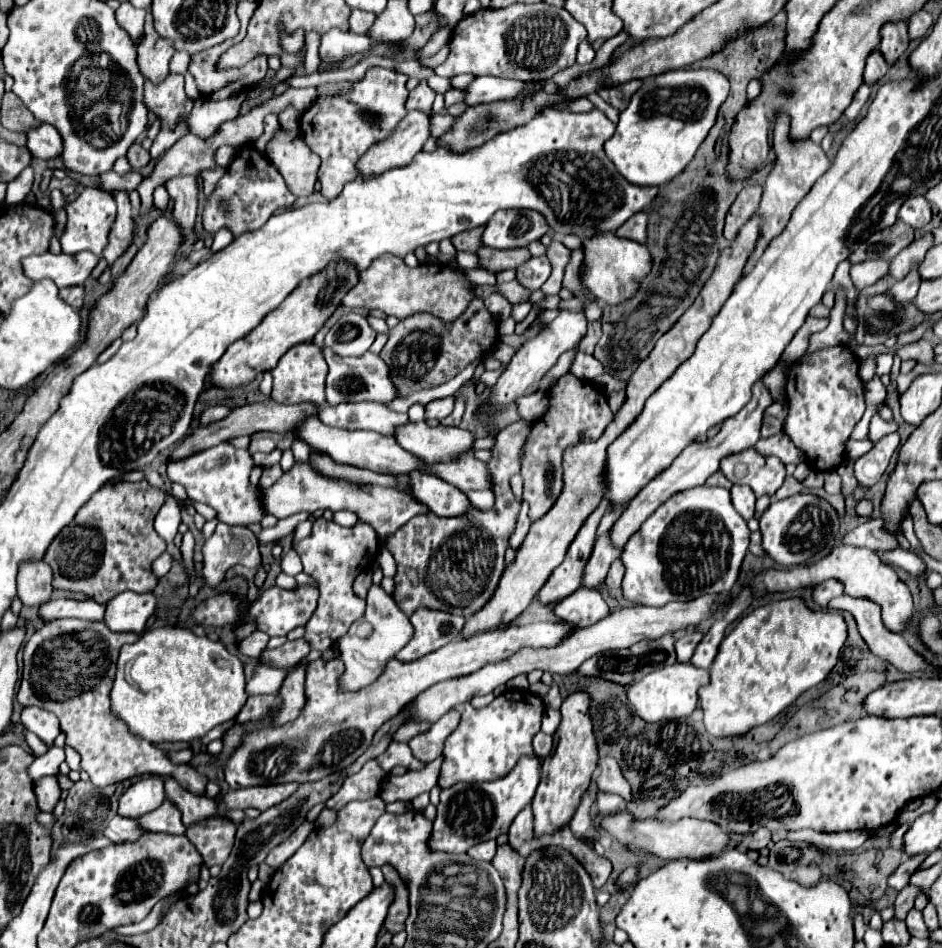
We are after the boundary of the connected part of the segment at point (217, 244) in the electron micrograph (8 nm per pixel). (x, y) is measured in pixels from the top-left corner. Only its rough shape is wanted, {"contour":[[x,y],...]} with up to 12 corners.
{"contour":[[229,227],[215,233],[213,251],[227,247],[235,237]]}

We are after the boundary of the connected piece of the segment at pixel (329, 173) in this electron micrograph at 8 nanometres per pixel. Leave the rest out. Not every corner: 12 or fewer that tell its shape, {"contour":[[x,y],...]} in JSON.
{"contour":[[367,69],[301,115],[325,199],[407,115],[407,75]]}

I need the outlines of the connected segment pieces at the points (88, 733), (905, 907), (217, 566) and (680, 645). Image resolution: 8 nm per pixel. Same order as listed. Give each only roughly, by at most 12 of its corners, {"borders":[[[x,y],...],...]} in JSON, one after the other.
{"borders":[[[43,623],[23,647],[17,693],[59,717],[99,789],[173,777],[205,793],[189,763],[111,715],[123,633]],[[907,885],[895,899],[895,917],[905,919],[921,887]],[[217,523],[203,545],[203,577],[215,587],[235,563],[263,564],[255,533]],[[689,631],[675,643],[677,661],[691,661],[703,633]]]}

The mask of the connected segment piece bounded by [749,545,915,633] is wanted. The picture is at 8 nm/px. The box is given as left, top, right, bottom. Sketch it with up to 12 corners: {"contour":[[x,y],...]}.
{"contour":[[835,547],[811,567],[769,569],[749,585],[789,591],[839,579],[845,593],[871,599],[883,623],[905,633],[909,587],[865,547]]}

